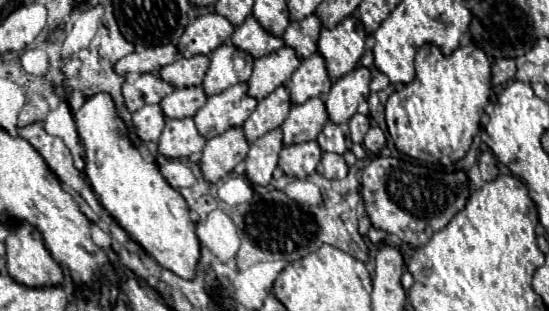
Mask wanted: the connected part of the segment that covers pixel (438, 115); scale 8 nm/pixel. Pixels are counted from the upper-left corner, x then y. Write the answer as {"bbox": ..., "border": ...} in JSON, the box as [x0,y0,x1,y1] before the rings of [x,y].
{"bbox":[386,45,492,165],"border":[[[424,45],[416,53],[414,67],[416,67],[416,81],[394,91],[386,101],[388,131],[390,131],[394,145],[400,153],[408,153],[410,157],[414,157],[418,161],[428,161],[434,165],[450,165],[466,155],[474,135],[480,131],[480,119],[490,101],[488,77],[492,71],[492,63],[484,55],[484,51],[476,49],[474,45],[460,47],[450,57],[444,57],[440,53],[440,49],[434,45]]]}

